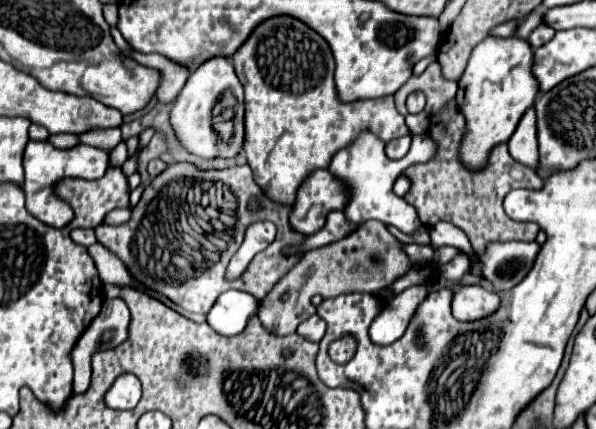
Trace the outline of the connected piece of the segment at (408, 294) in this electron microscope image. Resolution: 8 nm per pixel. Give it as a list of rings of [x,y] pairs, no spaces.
[[[411,286],[397,294],[391,302],[387,302],[375,320],[369,326],[369,338],[373,344],[391,344],[393,340],[399,340],[405,332],[405,326],[413,318],[413,312],[417,310],[417,304],[423,302],[427,296],[427,286]]]

